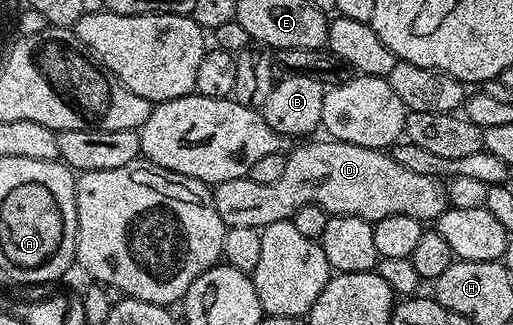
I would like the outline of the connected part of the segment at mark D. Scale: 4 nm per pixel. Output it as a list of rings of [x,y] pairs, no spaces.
[[[307,140],[296,145],[299,147],[287,154],[285,173],[274,184],[257,184],[249,177],[218,183],[213,190],[217,216],[221,216],[228,228],[262,228],[269,224],[288,221],[302,206],[319,206],[326,210],[328,215],[348,214],[364,218],[372,224],[385,220],[385,216],[413,216],[427,224],[430,223],[430,218],[431,221],[438,220],[449,209],[447,187],[442,181],[438,182],[438,177],[430,178],[419,170],[410,170],[409,167],[402,166],[397,159],[390,158],[390,153],[361,148],[348,142],[311,141],[315,140]]]

